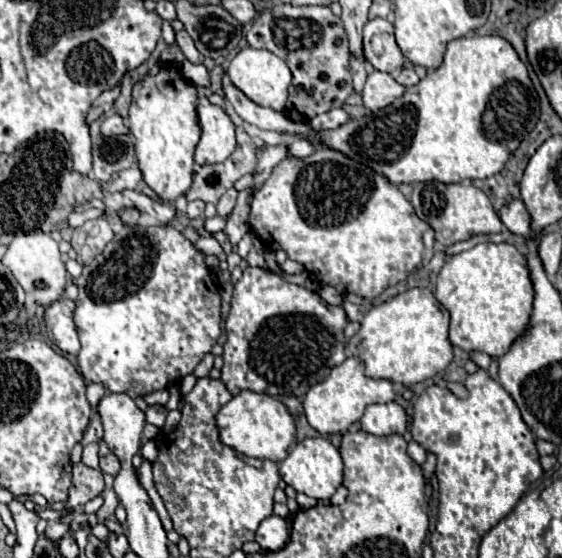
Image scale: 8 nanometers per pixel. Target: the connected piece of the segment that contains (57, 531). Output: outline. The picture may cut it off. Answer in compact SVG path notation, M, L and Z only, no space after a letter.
M48 522L46 530L44 530L44 536L50 538L52 542L56 542L56 540L60 540L68 530L70 530L70 528L68 528L66 524L62 524L62 522Z

